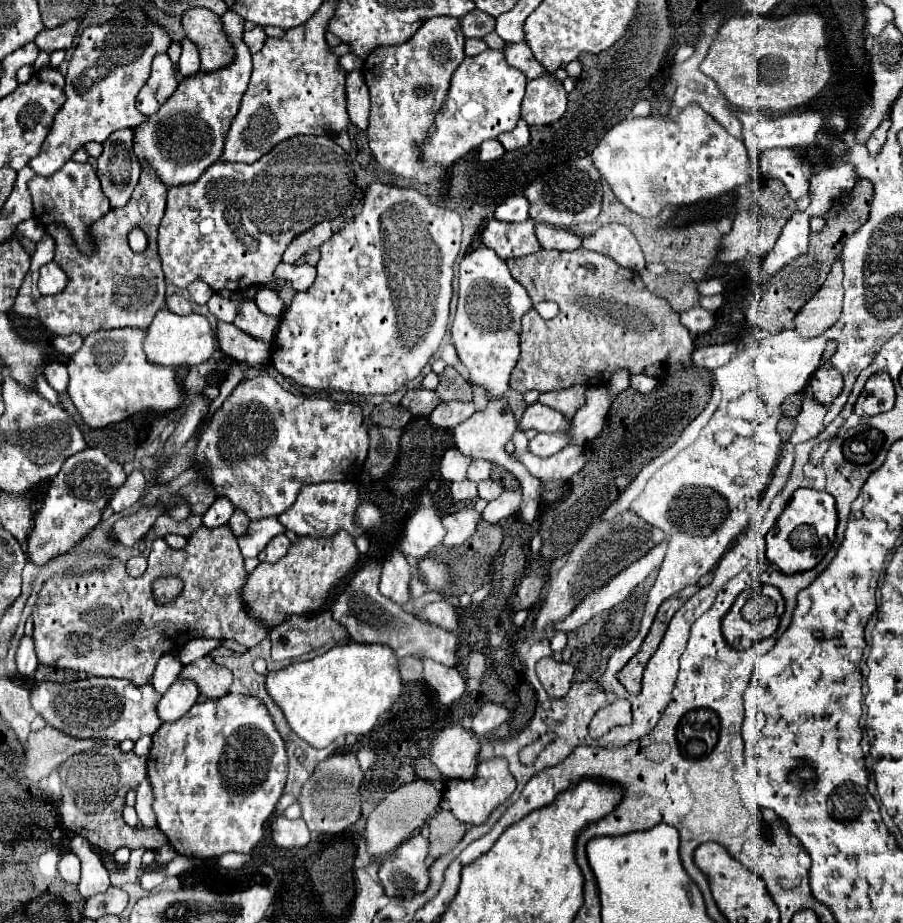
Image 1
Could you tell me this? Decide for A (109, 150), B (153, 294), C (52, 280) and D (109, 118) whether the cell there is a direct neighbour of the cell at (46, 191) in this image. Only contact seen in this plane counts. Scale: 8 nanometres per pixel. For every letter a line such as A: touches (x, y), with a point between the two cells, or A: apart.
A: touches (102, 189)
B: touches (87, 233)
C: apart
D: touches (54, 171)

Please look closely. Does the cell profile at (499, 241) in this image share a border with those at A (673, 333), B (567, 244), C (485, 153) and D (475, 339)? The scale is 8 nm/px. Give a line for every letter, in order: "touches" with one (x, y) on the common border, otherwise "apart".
A: touches (524, 256)
B: touches (536, 236)
C: apart
D: touches (494, 251)

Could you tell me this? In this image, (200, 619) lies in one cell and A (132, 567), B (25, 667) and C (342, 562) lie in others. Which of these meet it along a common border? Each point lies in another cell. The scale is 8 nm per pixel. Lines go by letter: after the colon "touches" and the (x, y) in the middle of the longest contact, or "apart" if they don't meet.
A: touches (142, 573)
B: touches (35, 650)
C: touches (247, 606)

